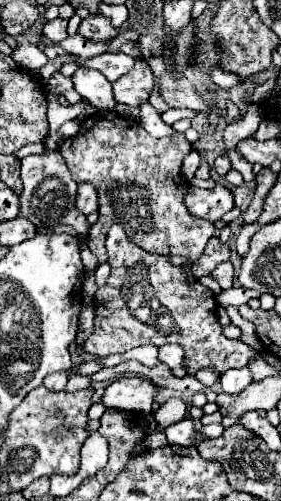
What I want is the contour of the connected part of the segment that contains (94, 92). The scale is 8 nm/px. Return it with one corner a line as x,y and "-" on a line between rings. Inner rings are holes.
77,69
73,73
75,91
99,111
113,111
115,99
111,95
111,83
107,77
95,69

